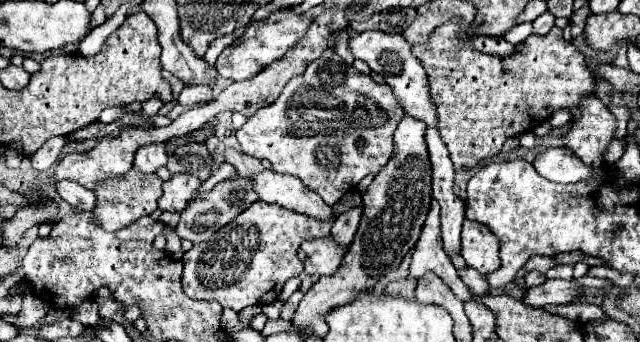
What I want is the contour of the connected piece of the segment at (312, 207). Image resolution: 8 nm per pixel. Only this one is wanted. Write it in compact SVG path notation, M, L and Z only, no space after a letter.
M263 170L249 178L253 192L259 196L259 200L269 204L279 204L283 208L309 214L309 216L321 216L331 218L331 206L327 206L315 192L305 188L301 180L295 176L277 174L273 170Z

